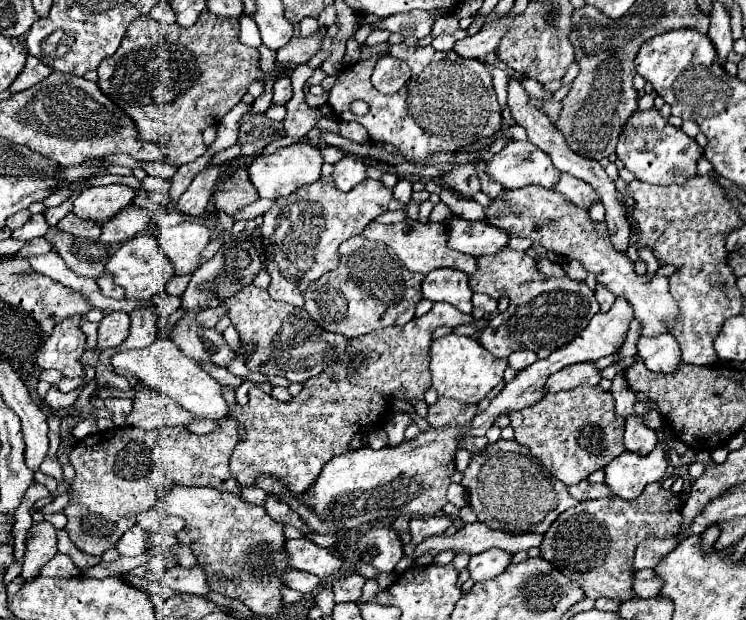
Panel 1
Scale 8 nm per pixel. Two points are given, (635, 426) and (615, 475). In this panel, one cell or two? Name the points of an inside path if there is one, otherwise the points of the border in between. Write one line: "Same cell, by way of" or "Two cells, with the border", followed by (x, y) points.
Two cells, with the border (627, 450), (633, 451), (634, 453), (638, 453), (638, 455), (649, 455), (656, 448), (656, 445), (661, 440)

